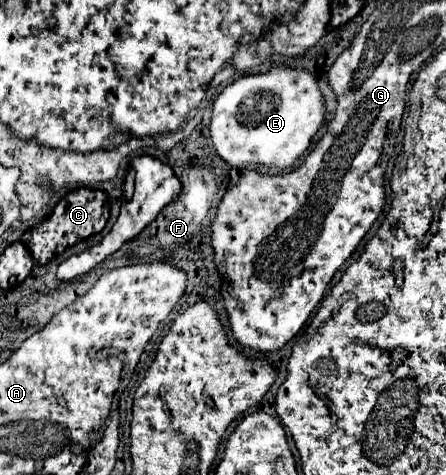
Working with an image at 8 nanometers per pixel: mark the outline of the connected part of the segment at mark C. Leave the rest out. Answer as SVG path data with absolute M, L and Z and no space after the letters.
M78 188L78 190L72 190L70 194L66 194L60 200L60 204L56 206L56 210L52 210L52 214L44 222L40 222L32 230L28 230L22 236L22 244L30 250L36 264L48 264L50 260L60 256L66 248L74 246L76 242L102 232L102 228L108 222L108 216L110 216L108 196L102 190Z

